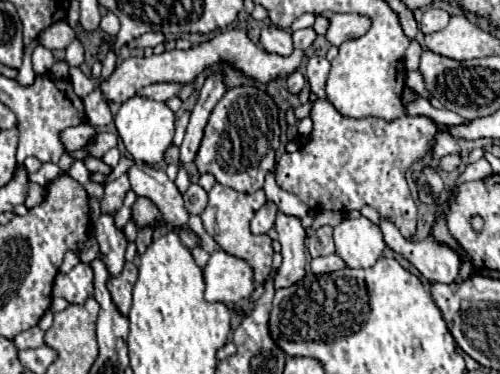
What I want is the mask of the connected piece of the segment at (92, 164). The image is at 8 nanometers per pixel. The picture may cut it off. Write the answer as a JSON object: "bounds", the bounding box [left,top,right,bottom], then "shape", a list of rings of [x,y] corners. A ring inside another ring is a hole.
{"bounds":[81,156,111,174],"shape":[[[85,156],[85,158],[81,158],[81,162],[87,166],[87,170],[89,170],[89,172],[101,172],[101,174],[109,174],[109,172],[111,172],[111,168],[109,168],[109,166],[105,166],[105,164],[101,162],[101,158]]]}

